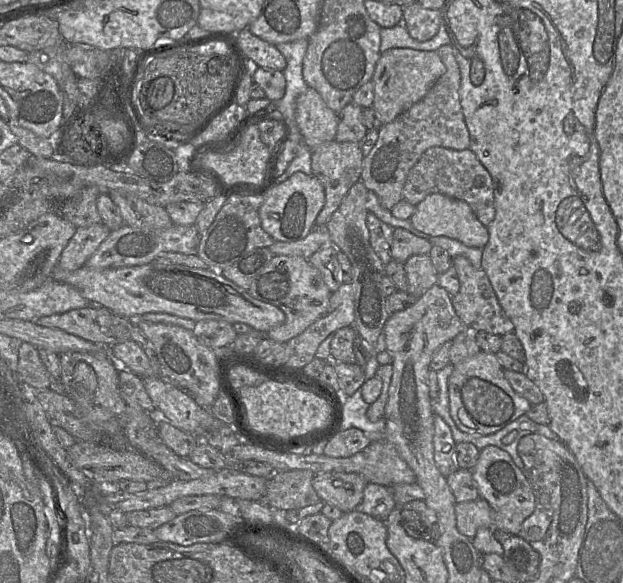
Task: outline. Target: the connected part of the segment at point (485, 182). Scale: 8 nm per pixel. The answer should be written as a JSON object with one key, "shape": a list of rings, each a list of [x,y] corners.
{"shape":[[[431,147],[422,154],[407,175],[403,187],[403,199],[416,206],[433,193],[465,201],[478,220],[485,226],[488,226],[495,218],[492,177],[470,149],[454,150],[444,147]]]}

